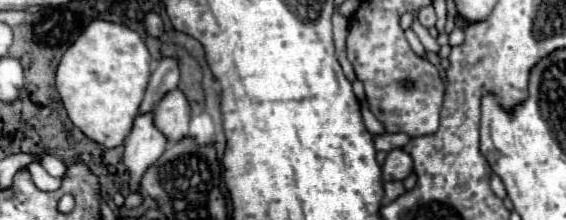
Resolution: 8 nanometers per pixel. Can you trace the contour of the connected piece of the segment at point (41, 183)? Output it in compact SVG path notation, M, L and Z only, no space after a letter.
M38 163L28 165L28 169L30 169L30 173L32 173L32 179L34 179L36 187L42 189L42 191L56 191L56 189L60 187L60 183L62 183L62 179L52 177L52 175L50 175L42 165L38 165Z

